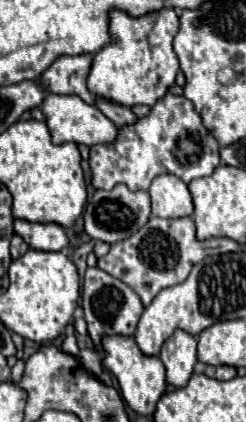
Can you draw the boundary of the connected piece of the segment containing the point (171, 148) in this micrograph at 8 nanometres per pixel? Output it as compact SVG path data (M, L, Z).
M166 93L164 99L152 107L150 115L138 119L138 123L120 127L120 135L114 143L90 147L92 185L96 189L112 189L118 183L124 183L130 191L146 191L150 183L164 173L190 183L192 179L212 175L218 165L220 151L216 139L212 139L192 103L182 95L172 93Z

